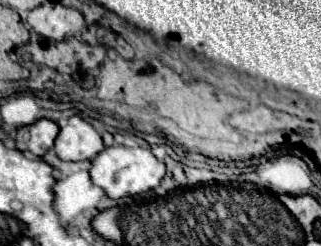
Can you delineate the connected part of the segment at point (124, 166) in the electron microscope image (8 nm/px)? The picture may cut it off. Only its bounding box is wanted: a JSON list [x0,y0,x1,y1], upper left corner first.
[91,145,165,199]

